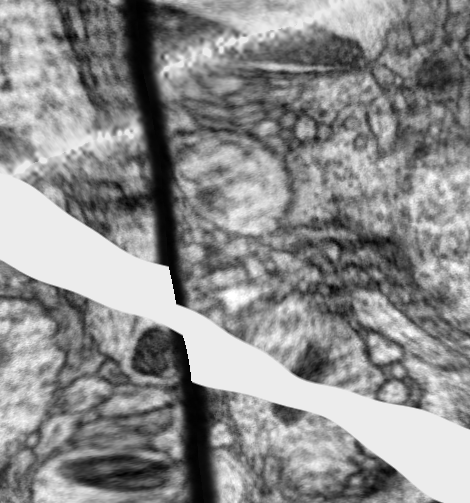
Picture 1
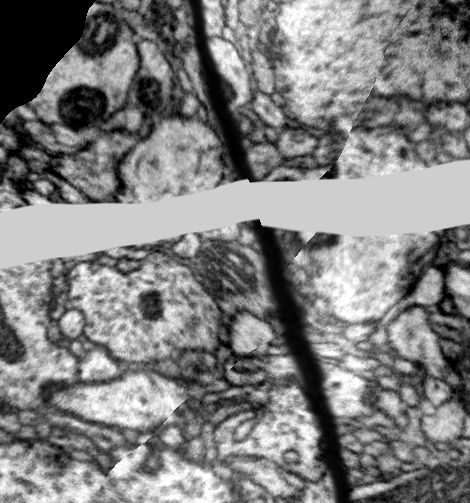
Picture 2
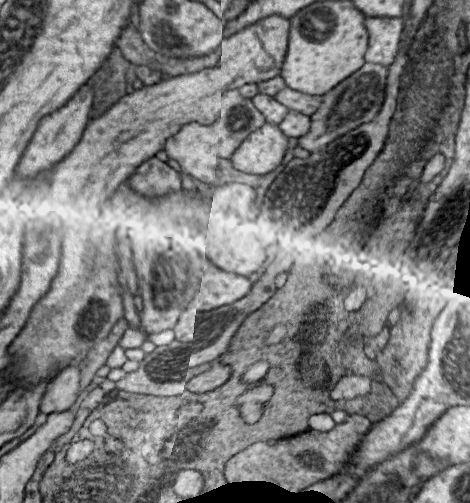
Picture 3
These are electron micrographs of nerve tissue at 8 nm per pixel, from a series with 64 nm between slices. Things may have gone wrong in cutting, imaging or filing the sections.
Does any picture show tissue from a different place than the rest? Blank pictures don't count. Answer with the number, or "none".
3

